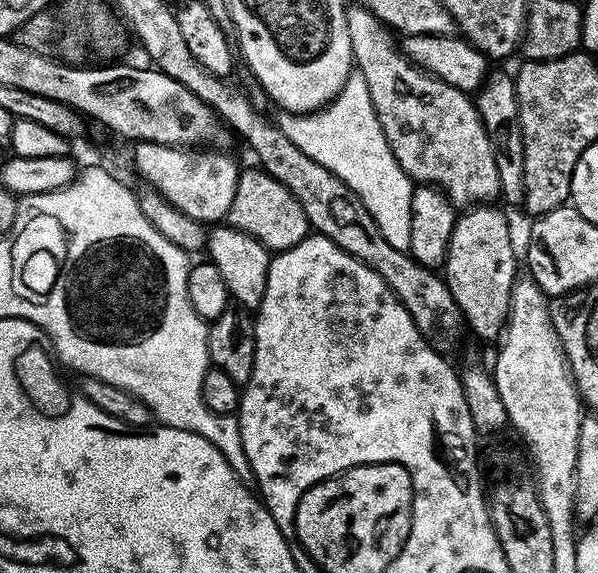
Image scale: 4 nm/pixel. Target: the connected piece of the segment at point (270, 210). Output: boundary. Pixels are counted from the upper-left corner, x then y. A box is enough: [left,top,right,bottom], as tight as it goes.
[225,169,312,252]

